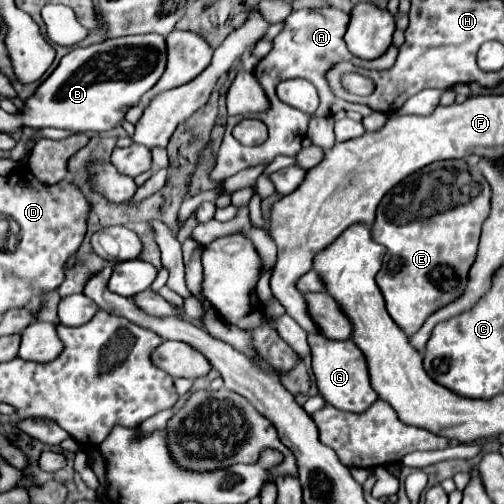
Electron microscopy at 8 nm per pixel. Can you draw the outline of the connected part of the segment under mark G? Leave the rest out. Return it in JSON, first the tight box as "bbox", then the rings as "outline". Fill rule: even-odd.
{"bbox":[309,338,377,412],"outline":[[[313,338],[309,346],[313,352],[315,382],[317,382],[319,394],[325,398],[327,404],[337,406],[337,410],[343,410],[343,412],[363,412],[377,400],[377,394],[369,384],[365,356],[351,340]]]}

